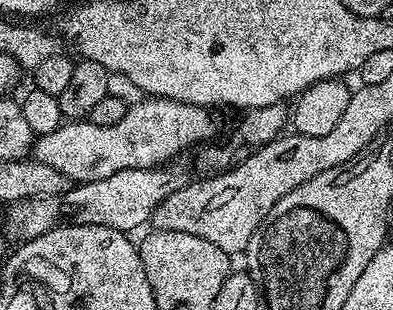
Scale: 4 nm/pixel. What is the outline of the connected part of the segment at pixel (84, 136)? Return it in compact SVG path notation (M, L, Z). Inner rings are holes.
M143 97L129 104L127 112L116 125L94 125L89 121L66 121L52 129L52 133L37 136L32 148L33 158L44 165L52 165L74 183L100 181L124 169L148 169L174 161L181 151L197 143L206 145L217 133L215 112L208 107L188 105L157 97Z

